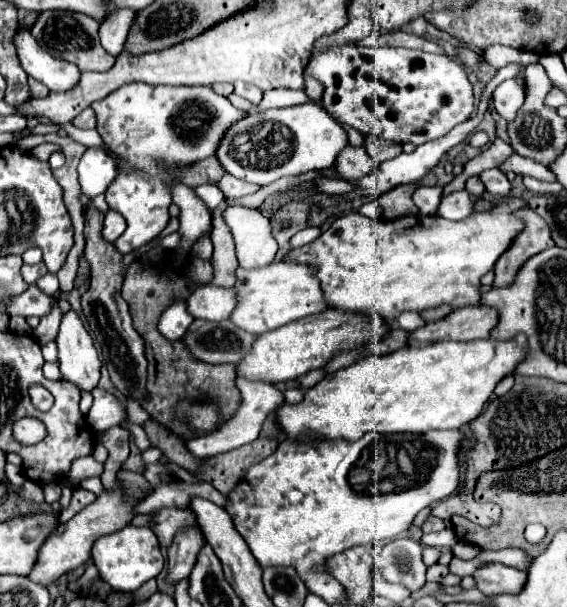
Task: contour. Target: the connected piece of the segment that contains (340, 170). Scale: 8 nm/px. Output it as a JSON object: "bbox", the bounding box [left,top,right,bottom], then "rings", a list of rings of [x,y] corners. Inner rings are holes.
{"bbox":[336,146,376,180],"rings":[[[346,146],[346,150],[342,150],[338,154],[336,160],[336,180],[360,180],[366,174],[374,172],[376,162],[370,158],[370,154],[366,152],[366,148],[354,148],[354,146]]]}

